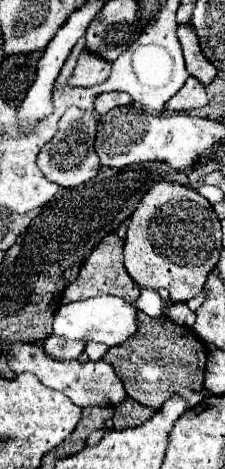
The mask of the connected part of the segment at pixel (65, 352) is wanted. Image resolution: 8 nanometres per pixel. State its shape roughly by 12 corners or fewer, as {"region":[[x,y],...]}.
{"region":[[51,334],[43,342],[53,360],[75,360],[85,342]]}

